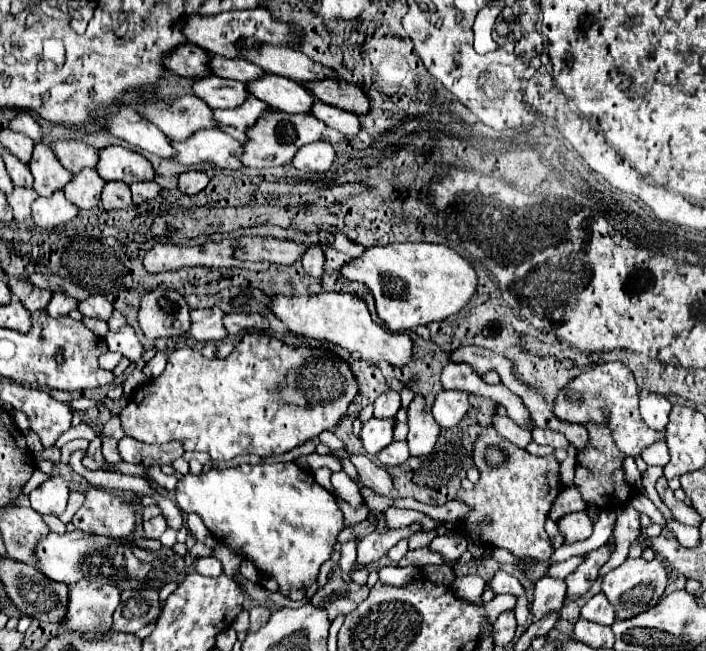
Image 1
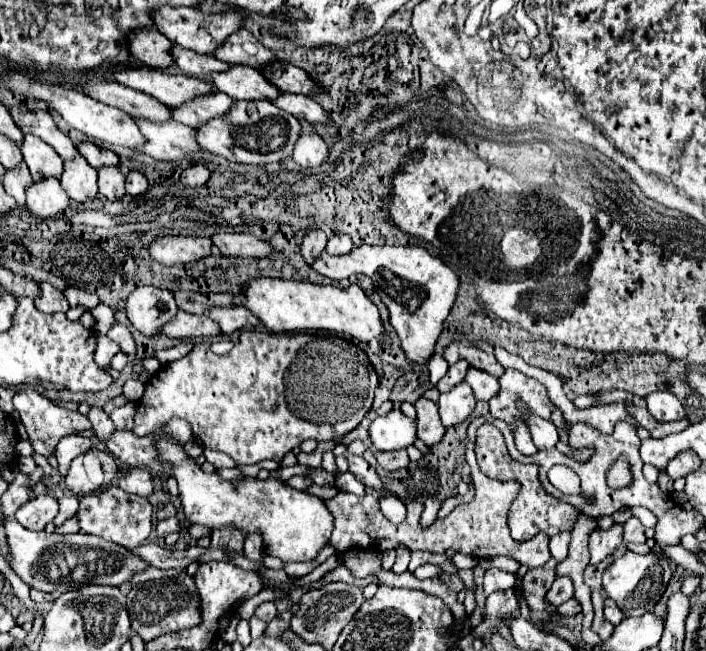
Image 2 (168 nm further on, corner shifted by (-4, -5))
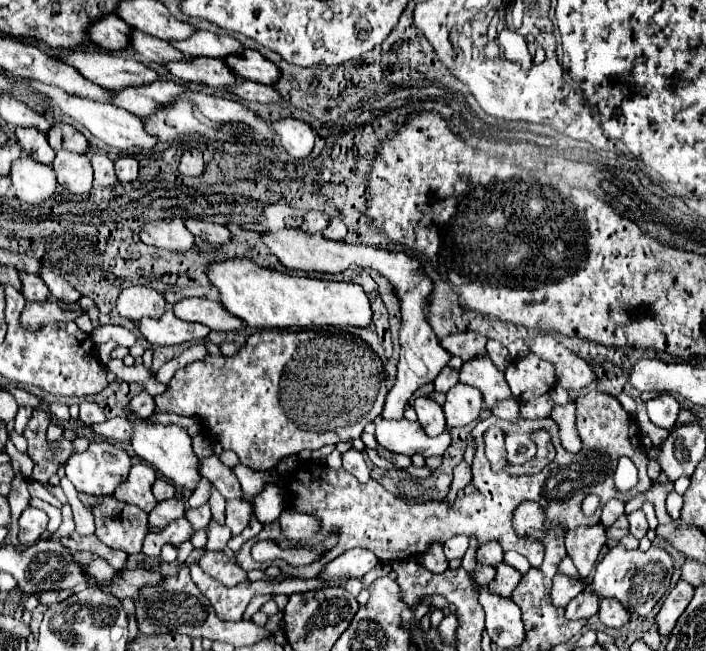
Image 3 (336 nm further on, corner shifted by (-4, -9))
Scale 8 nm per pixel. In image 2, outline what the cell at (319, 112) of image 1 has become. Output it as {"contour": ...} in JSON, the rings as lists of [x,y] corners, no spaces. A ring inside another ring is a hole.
{"contour":[[[281,91],[279,97],[273,99],[273,105],[291,113],[297,119],[305,119],[309,123],[327,123],[329,121],[329,115],[311,97],[305,97],[305,95]]]}

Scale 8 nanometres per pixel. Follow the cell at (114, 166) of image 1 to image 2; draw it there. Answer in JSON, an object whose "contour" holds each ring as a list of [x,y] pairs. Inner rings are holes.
{"contour":[[[83,141],[83,143],[77,143],[77,151],[79,155],[83,155],[89,165],[93,165],[95,169],[99,169],[101,165],[119,165],[119,157],[113,153],[113,151],[107,151],[95,143],[89,143],[89,141]]]}

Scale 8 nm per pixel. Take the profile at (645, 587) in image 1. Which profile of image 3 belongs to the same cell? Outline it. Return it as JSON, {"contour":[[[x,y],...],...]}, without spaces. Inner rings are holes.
{"contour":[[[615,545],[607,551],[607,555],[599,561],[593,591],[599,597],[613,597],[617,599],[631,615],[649,615],[655,603],[669,591],[673,575],[673,561],[669,553],[661,547],[651,547],[649,551],[629,551],[623,545]],[[631,565],[637,565],[635,571]]]}

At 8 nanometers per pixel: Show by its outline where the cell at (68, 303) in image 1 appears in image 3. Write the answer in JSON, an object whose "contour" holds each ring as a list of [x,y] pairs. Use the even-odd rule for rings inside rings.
{"contour":[[[19,273],[21,275],[21,281],[23,281],[23,297],[27,301],[47,301],[47,297],[51,297],[49,289],[45,289],[41,277],[37,275],[29,275],[29,273]]]}

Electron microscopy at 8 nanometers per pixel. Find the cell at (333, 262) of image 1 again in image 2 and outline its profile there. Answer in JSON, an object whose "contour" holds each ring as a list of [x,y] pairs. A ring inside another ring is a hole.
{"contour":[[[333,233],[329,239],[327,239],[327,247],[325,251],[327,253],[333,253],[333,255],[345,255],[353,249],[353,243],[351,243],[351,237],[345,235],[345,233]]]}

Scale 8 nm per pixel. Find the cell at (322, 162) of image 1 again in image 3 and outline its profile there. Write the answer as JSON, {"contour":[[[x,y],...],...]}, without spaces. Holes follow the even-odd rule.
{"contour":[[[283,119],[273,123],[275,131],[281,137],[281,145],[293,159],[307,159],[315,147],[315,133],[313,129],[297,119]]]}

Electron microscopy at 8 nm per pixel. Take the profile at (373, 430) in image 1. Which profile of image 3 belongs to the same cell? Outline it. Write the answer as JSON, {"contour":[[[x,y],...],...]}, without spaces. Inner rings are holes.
{"contour":[[[377,419],[375,425],[377,425],[375,429],[377,443],[393,453],[403,453],[403,455],[417,453],[423,457],[443,455],[443,451],[449,447],[451,441],[449,431],[441,433],[439,437],[427,437],[419,421]]]}

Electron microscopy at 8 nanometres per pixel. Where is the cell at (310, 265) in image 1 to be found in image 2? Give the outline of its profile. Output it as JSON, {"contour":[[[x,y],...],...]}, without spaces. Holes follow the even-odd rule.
{"contour":[[[321,229],[307,231],[301,241],[301,255],[305,257],[305,261],[307,263],[313,261],[313,257],[325,249],[325,243],[327,243],[327,235]]]}

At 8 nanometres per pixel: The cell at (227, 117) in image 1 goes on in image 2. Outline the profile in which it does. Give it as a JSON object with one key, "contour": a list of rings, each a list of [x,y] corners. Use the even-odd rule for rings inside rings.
{"contour":[[[211,91],[207,95],[197,95],[179,107],[171,107],[171,117],[183,125],[197,127],[201,121],[209,121],[209,117],[221,117],[225,109],[233,105],[233,99],[221,91]]]}

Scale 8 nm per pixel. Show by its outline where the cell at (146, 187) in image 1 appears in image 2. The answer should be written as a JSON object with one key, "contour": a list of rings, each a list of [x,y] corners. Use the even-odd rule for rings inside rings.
{"contour":[[[129,171],[129,173],[125,175],[125,191],[127,191],[129,195],[145,193],[145,189],[147,189],[147,179],[145,179],[143,173],[139,173],[139,171]]]}

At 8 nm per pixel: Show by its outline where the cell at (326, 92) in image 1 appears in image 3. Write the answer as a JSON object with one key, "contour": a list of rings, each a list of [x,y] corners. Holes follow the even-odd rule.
{"contour":[[[245,49],[241,55],[229,55],[225,63],[243,79],[263,83],[263,85],[275,85],[277,77],[281,77],[281,69],[269,59],[265,59],[259,51]]]}

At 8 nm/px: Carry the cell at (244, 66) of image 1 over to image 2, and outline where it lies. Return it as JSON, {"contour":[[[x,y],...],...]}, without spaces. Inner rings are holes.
{"contour":[[[173,45],[169,53],[171,53],[175,65],[177,65],[185,75],[193,75],[193,77],[207,79],[209,73],[225,71],[225,69],[227,69],[227,63],[217,61],[213,55],[193,53],[193,51],[189,51],[189,49],[181,49],[179,45]]]}

